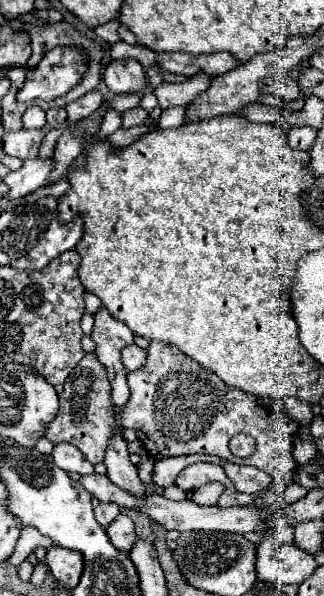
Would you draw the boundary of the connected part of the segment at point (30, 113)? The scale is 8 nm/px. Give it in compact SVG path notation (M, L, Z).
M32 106L23 115L23 125L29 129L40 129L46 124L46 114L38 106Z

